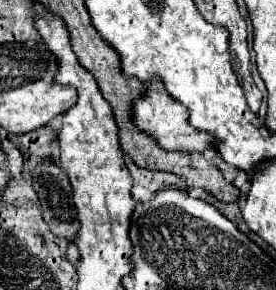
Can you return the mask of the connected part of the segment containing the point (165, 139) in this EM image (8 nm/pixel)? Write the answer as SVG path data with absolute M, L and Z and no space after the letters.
M152 76L148 82L144 82L144 94L138 96L132 102L132 118L130 122L142 130L144 134L148 134L162 150L172 150L172 152L184 152L184 154L204 154L206 150L210 150L214 146L214 136L208 132L200 132L194 130L188 124L188 108L180 106L178 100L170 98L164 82L156 76Z

